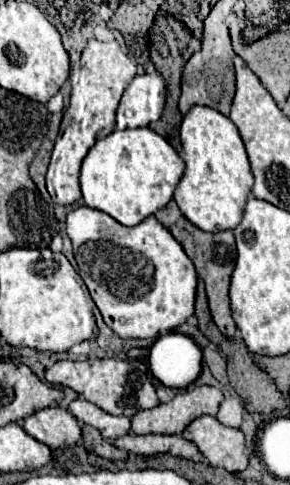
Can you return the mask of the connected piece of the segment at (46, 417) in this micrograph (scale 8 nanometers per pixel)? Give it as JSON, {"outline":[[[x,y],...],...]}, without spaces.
{"outline":[[[47,407],[23,419],[23,429],[51,449],[75,445],[81,439],[77,419],[61,407]]]}

